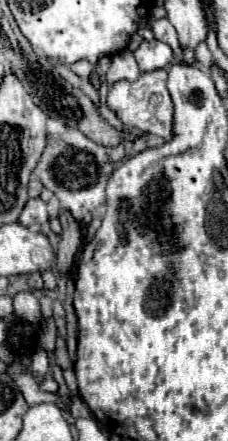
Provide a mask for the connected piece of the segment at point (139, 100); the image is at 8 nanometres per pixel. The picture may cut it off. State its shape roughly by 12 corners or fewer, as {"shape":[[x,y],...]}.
{"shape":[[166,70],[110,86],[108,106],[138,132],[172,138]]}

